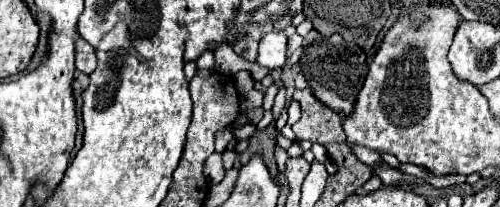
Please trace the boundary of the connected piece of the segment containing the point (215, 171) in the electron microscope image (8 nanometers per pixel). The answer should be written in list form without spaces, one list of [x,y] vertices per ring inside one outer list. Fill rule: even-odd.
[[[213,153],[207,159],[207,163],[205,163],[205,177],[207,177],[209,185],[217,185],[225,177],[225,169],[223,169],[223,163],[221,163],[221,153]]]

